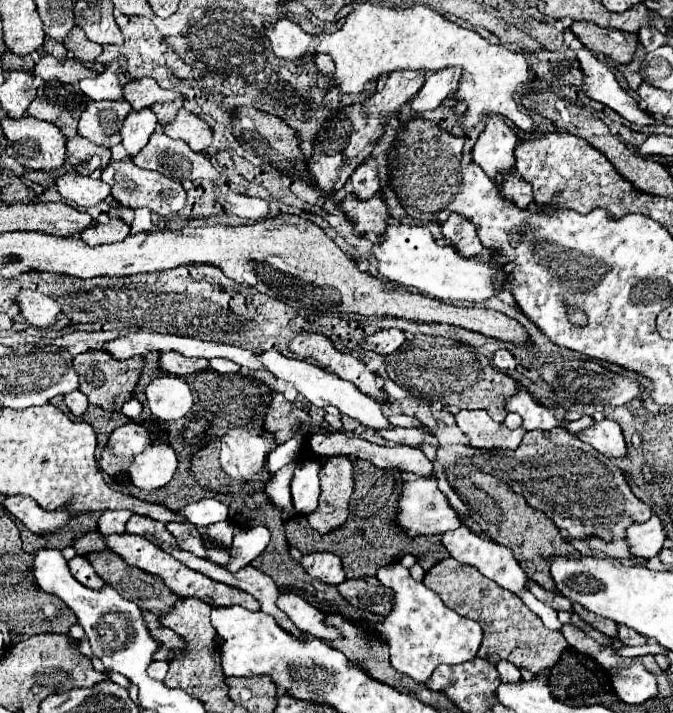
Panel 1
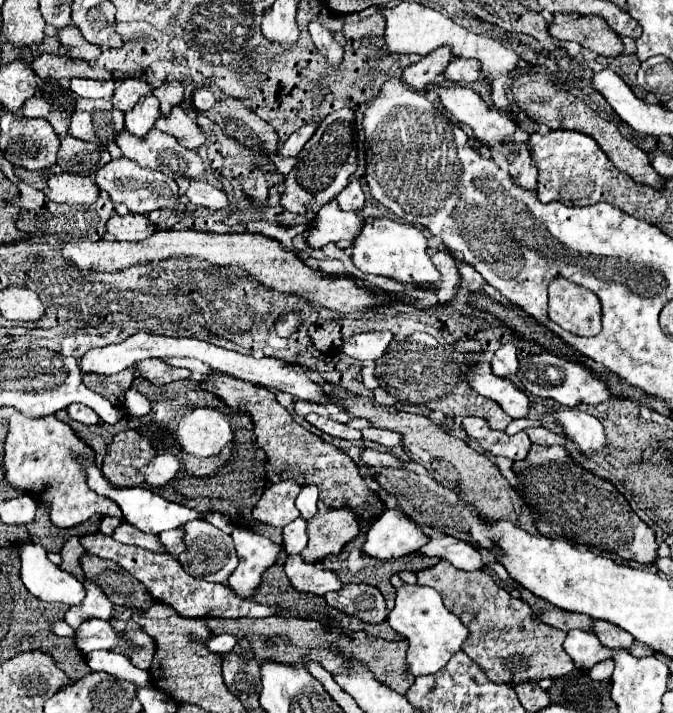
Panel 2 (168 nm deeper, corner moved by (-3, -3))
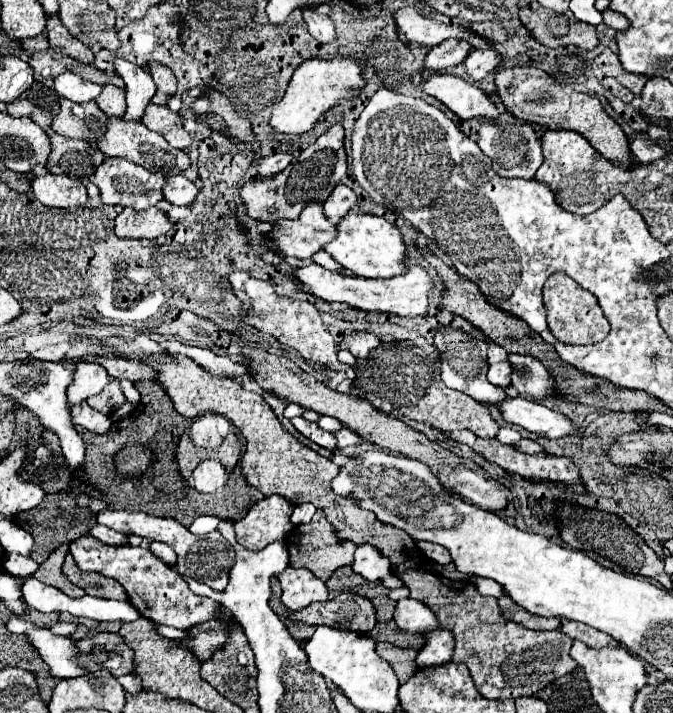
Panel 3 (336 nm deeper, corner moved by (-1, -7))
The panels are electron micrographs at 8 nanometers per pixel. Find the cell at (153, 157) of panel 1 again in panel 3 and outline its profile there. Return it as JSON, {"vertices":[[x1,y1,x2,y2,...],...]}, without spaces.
{"vertices":[[110,117,110,121,106,125,106,133,98,139,96,145,106,157,124,157,124,159,130,159,136,165,142,165,150,171,158,171,166,177,178,175,178,173,182,173,184,169,190,167,190,159,188,159,186,151,170,147,168,141,160,133,150,131,144,123,126,121,122,117]]}

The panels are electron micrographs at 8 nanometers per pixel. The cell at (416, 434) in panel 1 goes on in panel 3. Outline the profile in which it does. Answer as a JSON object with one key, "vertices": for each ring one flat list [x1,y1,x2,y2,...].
{"vertices":[[340,429,340,431,334,433,334,437,336,437,336,447,338,449,344,449,344,447,350,447,350,445,362,443,362,439,356,433,350,433,350,429]]}

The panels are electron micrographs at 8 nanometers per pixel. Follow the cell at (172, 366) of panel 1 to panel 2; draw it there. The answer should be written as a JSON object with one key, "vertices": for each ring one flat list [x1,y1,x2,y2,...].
{"vertices":[[148,359,148,361,144,361,144,363,138,363,136,369,140,369,140,375,142,375,142,377,146,377,148,381,152,381,152,383,156,383,156,385,172,383,172,381,188,379,188,377,190,377,190,371,188,371,188,369,172,367,172,365,168,365,166,361,162,361,162,359]]}

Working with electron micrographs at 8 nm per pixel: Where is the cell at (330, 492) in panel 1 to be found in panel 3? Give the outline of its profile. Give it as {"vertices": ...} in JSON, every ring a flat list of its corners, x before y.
{"vertices":[[318,511,310,523,294,527,290,531,288,541,286,541,286,547,290,553,290,565,292,567,306,567,322,581,328,581,336,569,350,565,354,551,356,551,356,545,350,545,350,541,338,541,338,537,334,537,332,525,328,525,322,511]]}

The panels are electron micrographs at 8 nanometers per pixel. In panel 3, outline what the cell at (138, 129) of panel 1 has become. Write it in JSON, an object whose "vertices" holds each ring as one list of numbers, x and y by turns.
{"vertices":[[116,59,114,69,126,83,126,105,128,105,128,109,124,113,124,119,140,121,146,105,150,103,150,99,156,93,156,85,154,85,146,67,134,65,126,59]]}

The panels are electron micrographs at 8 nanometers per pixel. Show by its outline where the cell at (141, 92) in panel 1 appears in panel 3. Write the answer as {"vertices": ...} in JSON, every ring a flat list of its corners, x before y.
{"vertices":[[104,85,102,93,94,99,98,107,108,115,108,117,122,117,126,113,126,101,124,101,124,89]]}

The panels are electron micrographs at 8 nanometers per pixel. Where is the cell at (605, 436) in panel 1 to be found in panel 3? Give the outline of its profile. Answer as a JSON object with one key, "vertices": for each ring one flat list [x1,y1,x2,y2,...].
{"vertices":[[504,397,498,405,498,411,506,423,518,425,530,433,536,433,546,439,560,439,574,433,574,423,536,401,524,397]]}

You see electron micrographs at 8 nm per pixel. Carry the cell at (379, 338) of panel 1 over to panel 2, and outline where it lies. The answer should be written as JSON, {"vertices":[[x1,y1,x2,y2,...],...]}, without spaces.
{"vertices":[[370,331,370,333,352,335,344,343,344,353,354,359,360,359,360,361,380,359,384,355,384,351,388,349,388,345,392,343,392,339,394,339,394,335,390,331]]}

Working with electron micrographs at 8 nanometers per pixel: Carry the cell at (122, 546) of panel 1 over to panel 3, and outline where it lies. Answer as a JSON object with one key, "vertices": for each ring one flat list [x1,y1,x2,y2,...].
{"vertices":[[84,535,78,541,70,543,70,553,82,571,94,571,116,579,126,589,132,607,142,617,154,623,170,625,176,629,190,629,190,625,198,625,202,621,214,619,216,611,230,613,222,605,216,605,216,601,192,593,186,581,174,569,164,565,164,561,158,561,158,557,150,553,150,549,132,547,132,545,120,545,120,547,104,545,92,535]]}

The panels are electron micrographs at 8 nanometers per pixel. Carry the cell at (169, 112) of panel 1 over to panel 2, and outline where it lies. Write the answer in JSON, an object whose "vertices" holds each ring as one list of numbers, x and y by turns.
{"vertices":[[168,79,168,81,164,81,164,85,160,85,154,91,154,95,160,101,162,115,168,115,172,111,172,107,176,107,184,101,184,87,176,79]]}

